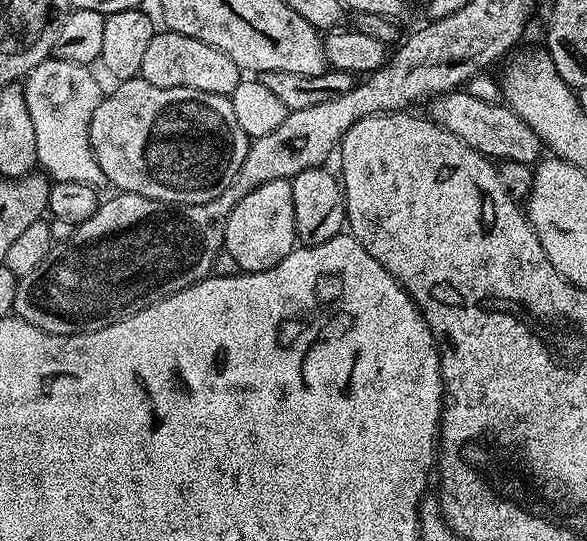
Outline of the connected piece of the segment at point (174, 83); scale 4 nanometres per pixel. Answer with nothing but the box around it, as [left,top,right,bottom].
[140,29,244,97]

